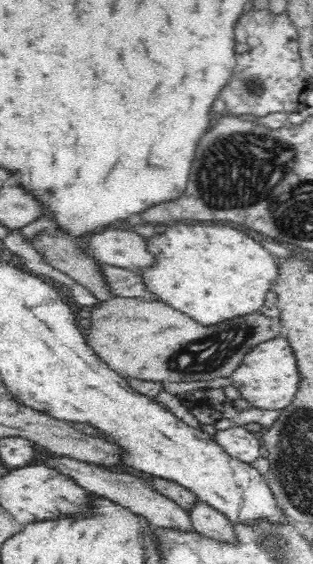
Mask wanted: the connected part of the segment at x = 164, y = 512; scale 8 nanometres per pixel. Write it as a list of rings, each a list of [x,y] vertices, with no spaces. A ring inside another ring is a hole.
[[[44,455],[44,457],[40,457],[40,463],[57,471],[60,475],[71,479],[85,491],[104,496],[146,517],[146,519],[150,520],[154,528],[171,529],[180,533],[195,533],[198,535],[198,531],[196,531],[190,519],[189,512],[183,510],[175,501],[168,499],[158,490],[153,489],[150,482],[140,477],[134,477],[126,472],[115,473],[103,467],[65,455],[62,455],[62,457],[52,457],[52,455],[48,457],[48,455]]]

